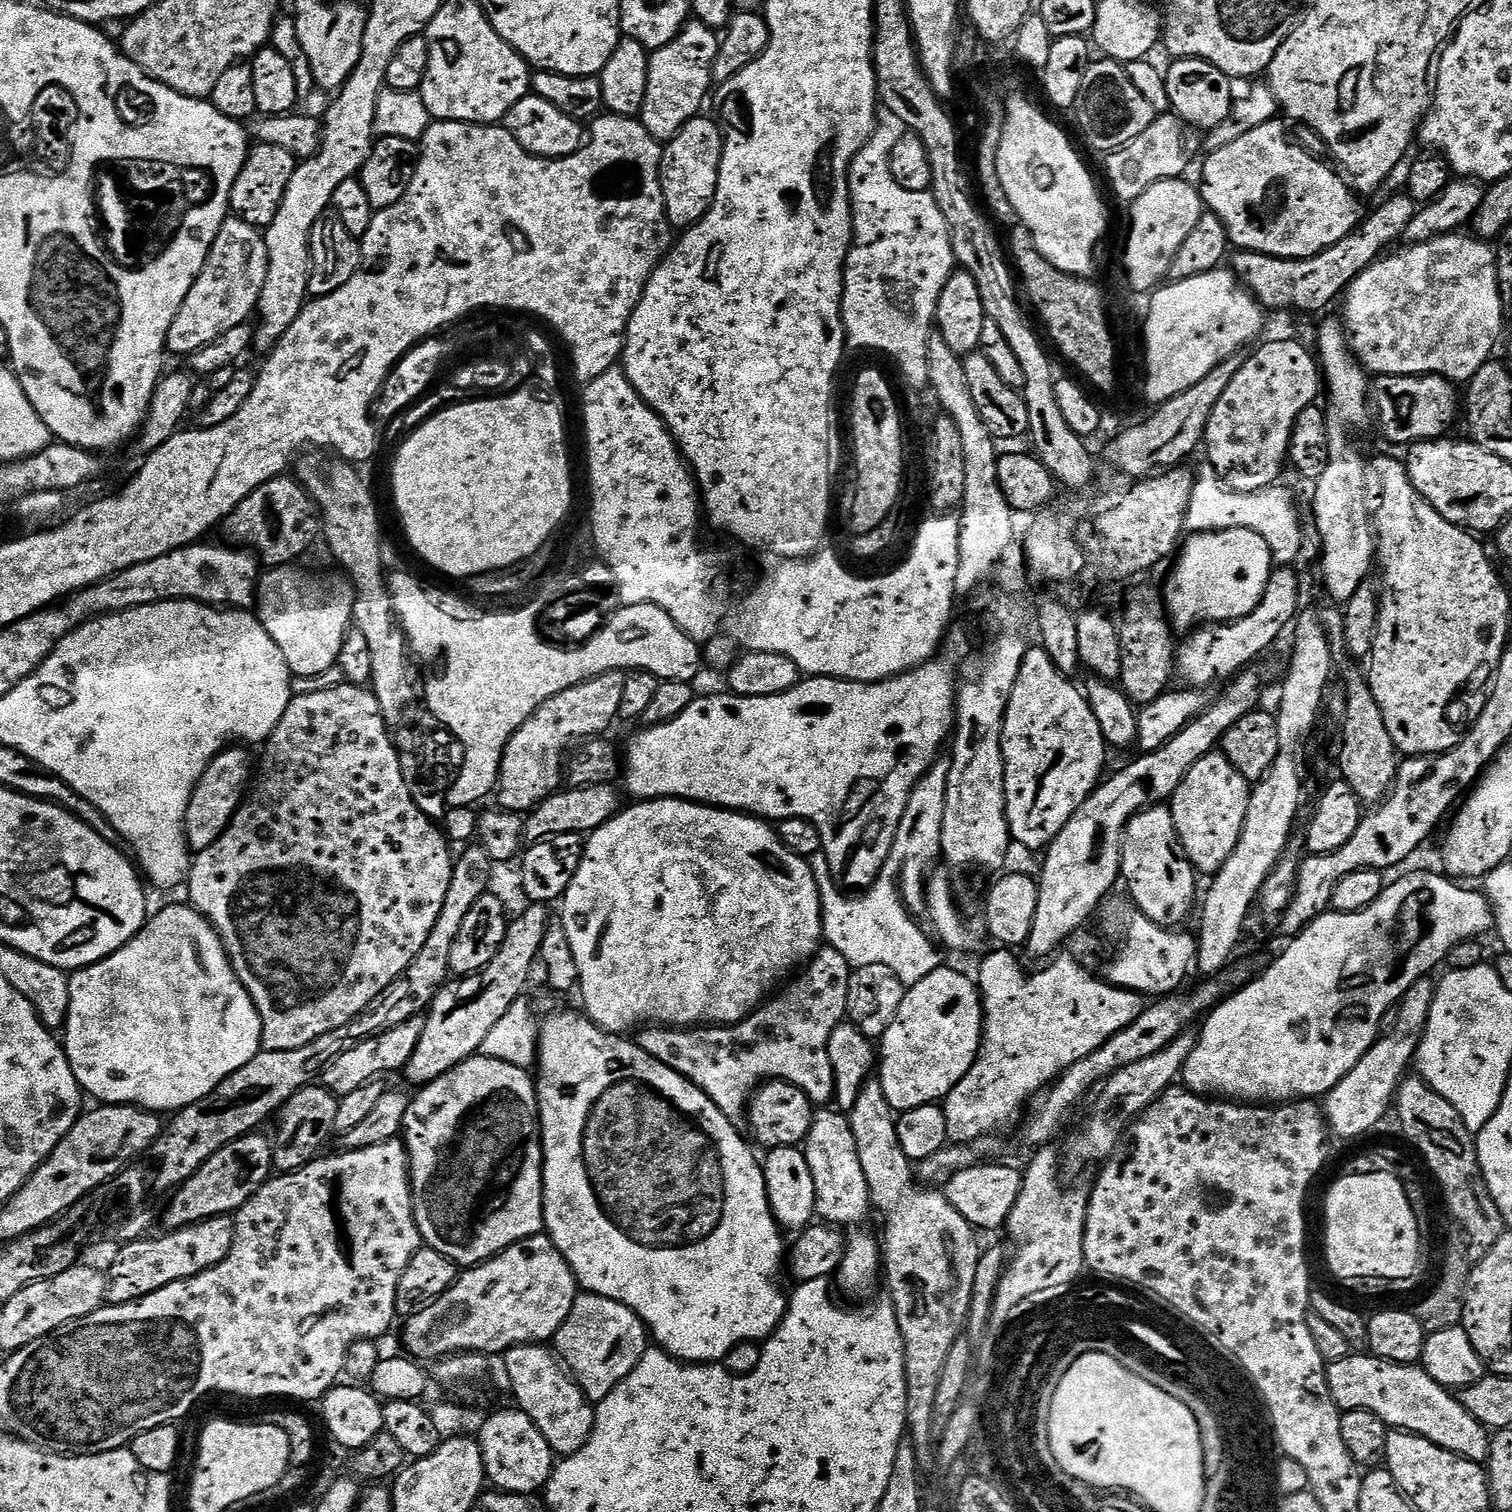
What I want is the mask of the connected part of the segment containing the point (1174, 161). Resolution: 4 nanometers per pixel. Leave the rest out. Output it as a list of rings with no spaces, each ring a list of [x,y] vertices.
[[[1175,114],[1157,115],[1155,122],[1150,126],[1146,126],[1146,131],[1138,134],[1138,138],[1134,138],[1134,142],[1130,142],[1126,146],[1117,148],[1115,152],[1107,153],[1104,164],[1104,172],[1108,175],[1108,184],[1112,187],[1112,192],[1120,200],[1131,202],[1140,197],[1144,191],[1150,186],[1154,186],[1154,182],[1159,180],[1179,180],[1185,175],[1184,171],[1192,164],[1192,159],[1202,152],[1202,136],[1197,129],[1187,125],[1179,116]]]

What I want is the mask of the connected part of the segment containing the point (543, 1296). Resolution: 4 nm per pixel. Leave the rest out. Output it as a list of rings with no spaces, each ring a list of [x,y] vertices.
[[[546,1234],[531,1236],[517,1244],[511,1244],[499,1256],[493,1256],[482,1264],[461,1271],[450,1290],[442,1294],[426,1310],[407,1317],[404,1324],[403,1351],[417,1361],[435,1362],[445,1356],[462,1352],[481,1354],[503,1354],[519,1344],[544,1344],[555,1337],[556,1331],[566,1322],[578,1295],[576,1276],[562,1258],[554,1242]]]

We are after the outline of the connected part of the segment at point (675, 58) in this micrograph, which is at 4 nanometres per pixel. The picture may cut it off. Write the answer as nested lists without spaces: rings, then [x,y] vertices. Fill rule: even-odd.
[[[692,18],[670,43],[649,55],[646,98],[638,119],[655,140],[667,142],[674,139],[686,122],[701,115],[703,108],[700,107],[714,88],[712,67],[720,41],[721,37],[710,26]]]

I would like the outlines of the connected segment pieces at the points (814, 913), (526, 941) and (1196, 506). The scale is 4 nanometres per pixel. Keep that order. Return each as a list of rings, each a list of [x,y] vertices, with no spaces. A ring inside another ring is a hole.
[[[679,798],[646,800],[633,805],[633,808],[625,807],[617,812],[611,820],[607,820],[601,828],[595,828],[587,837],[578,874],[574,874],[559,905],[561,908],[558,918],[562,926],[566,926],[570,950],[574,950],[574,962],[578,962],[578,993],[580,992],[581,998],[584,999],[583,1011],[599,1028],[617,1034],[628,1034],[631,1028],[636,1030],[641,1026],[686,1028],[741,1024],[777,987],[776,980],[783,981],[789,974],[807,965],[816,955],[816,949],[821,947],[824,923],[820,913],[820,891],[812,873],[812,865],[805,857],[790,851],[784,845],[784,839],[781,838],[779,831],[759,816]]]
[[[529,903],[525,912],[511,917],[508,925],[508,936],[502,942],[498,954],[481,972],[473,976],[462,976],[449,979],[432,999],[427,1010],[426,1030],[414,1049],[410,1062],[402,1069],[403,1075],[415,1086],[423,1086],[437,1080],[454,1066],[480,1052],[482,1042],[490,1029],[514,1006],[516,1000],[525,995],[524,987],[532,976],[532,967],[537,967],[542,938],[548,929],[549,909],[542,904]]]
[[[1204,462],[1201,463],[1202,466],[1199,468],[1197,467],[1196,470],[1196,482],[1194,486],[1194,491],[1190,498],[1190,506],[1188,507],[1187,514],[1185,516],[1185,529],[1190,531],[1191,533],[1198,533],[1198,532],[1213,532],[1213,531],[1220,531],[1222,529],[1232,529],[1232,528],[1250,528],[1254,530],[1256,533],[1261,534],[1262,538],[1265,539],[1266,544],[1270,547],[1271,556],[1273,563],[1277,567],[1289,567],[1293,565],[1296,561],[1294,561],[1298,556],[1301,557],[1303,553],[1303,529],[1302,529],[1302,521],[1300,522],[1300,514],[1298,512],[1298,506],[1296,504],[1296,498],[1293,492],[1286,486],[1282,486],[1283,484],[1275,484],[1269,488],[1263,488],[1261,491],[1256,492],[1236,492],[1231,488],[1226,488],[1224,483],[1220,480],[1220,476],[1214,470],[1212,464]]]

